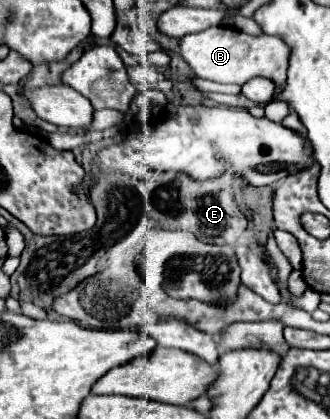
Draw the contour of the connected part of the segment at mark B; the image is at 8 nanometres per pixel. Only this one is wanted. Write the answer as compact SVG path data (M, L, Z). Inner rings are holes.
M212 26L196 34L186 34L180 38L180 56L188 62L192 72L200 78L214 80L220 84L244 84L254 76L272 78L282 84L286 80L288 54L290 48L276 36L250 36L242 30L228 26Z

